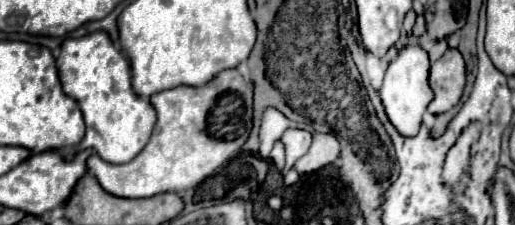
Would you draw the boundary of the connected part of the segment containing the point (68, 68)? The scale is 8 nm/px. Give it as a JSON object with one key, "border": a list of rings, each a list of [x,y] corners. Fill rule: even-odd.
{"border":[[[95,31],[77,39],[65,39],[57,57],[57,69],[63,91],[71,95],[85,117],[87,133],[79,147],[65,157],[71,159],[77,151],[95,149],[107,163],[131,161],[149,141],[157,121],[157,113],[149,99],[139,97],[131,85],[131,63],[123,51],[115,49],[107,31]]]}

